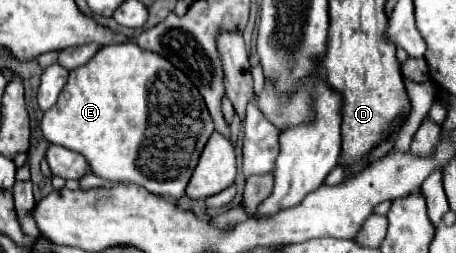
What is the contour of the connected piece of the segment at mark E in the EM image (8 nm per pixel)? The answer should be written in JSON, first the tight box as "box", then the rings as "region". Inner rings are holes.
{"box":[41,41,213,199],"region":[[[131,41],[109,43],[97,51],[97,55],[73,69],[69,81],[59,95],[53,109],[45,111],[41,121],[41,131],[49,143],[73,149],[91,165],[91,171],[113,183],[135,183],[145,187],[149,193],[161,195],[165,199],[179,199],[197,167],[201,151],[213,133],[213,121],[205,107],[199,89],[193,85],[191,93],[189,77],[175,69],[165,57],[145,51]]]}

